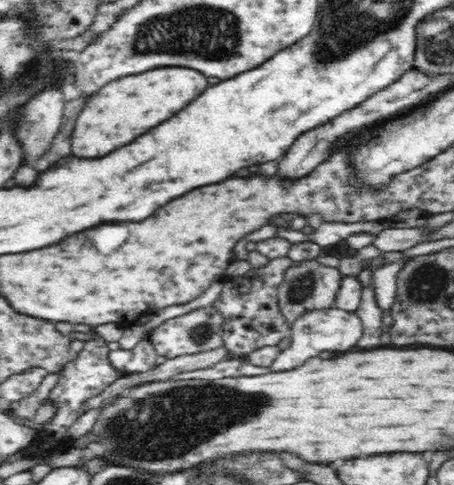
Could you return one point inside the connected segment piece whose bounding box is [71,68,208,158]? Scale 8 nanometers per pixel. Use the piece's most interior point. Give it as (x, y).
(123, 109)

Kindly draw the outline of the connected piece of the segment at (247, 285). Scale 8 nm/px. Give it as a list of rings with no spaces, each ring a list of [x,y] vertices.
[[[289,257],[276,258],[276,260],[269,260],[264,267],[247,272],[245,275],[224,279],[222,292],[212,305],[227,318],[226,324],[224,324],[224,345],[230,349],[232,357],[243,358],[264,346],[277,345],[284,337],[290,336],[290,325],[280,313],[277,304],[279,301],[278,288],[284,283],[286,269],[293,264],[294,262]]]

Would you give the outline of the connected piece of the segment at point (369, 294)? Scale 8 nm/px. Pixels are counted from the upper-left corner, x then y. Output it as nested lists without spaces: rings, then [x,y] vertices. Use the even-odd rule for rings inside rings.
[[[373,286],[363,288],[358,309],[355,314],[361,318],[362,324],[364,324],[364,336],[360,338],[358,348],[380,346],[380,336],[384,334],[382,322],[384,322],[385,312],[377,305]]]

